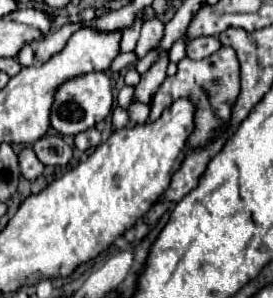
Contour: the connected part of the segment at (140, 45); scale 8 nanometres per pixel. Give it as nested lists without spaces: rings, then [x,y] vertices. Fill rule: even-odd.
[[[155,17],[155,19],[149,19],[143,23],[141,27],[141,35],[139,35],[139,41],[137,41],[137,47],[135,47],[135,55],[137,59],[143,59],[163,37],[163,23]]]

